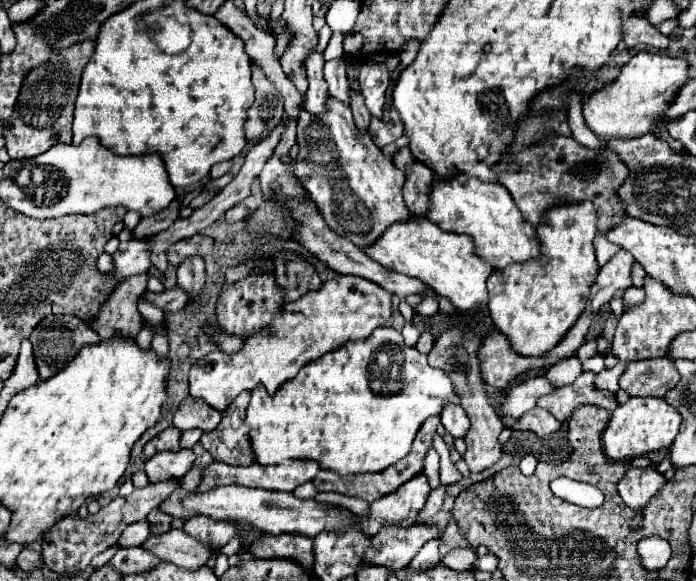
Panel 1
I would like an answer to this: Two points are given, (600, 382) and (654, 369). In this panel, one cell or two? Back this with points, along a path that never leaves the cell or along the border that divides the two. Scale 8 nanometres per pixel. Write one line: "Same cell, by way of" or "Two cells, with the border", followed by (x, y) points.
Two cells, with the border (620, 389), (620, 383), (618, 382), (618, 380), (620, 380), (622, 372), (624, 372), (626, 366), (629, 363)

